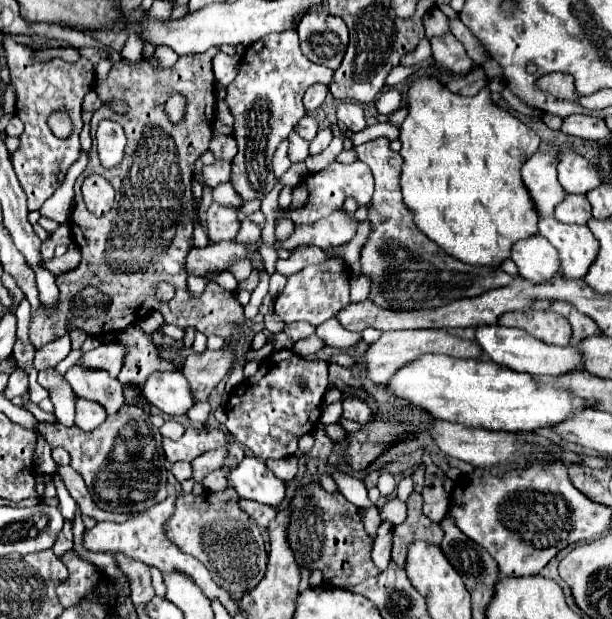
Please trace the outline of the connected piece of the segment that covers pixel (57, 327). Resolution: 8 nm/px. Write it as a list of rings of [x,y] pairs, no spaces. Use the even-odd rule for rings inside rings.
[[[210,48],[202,54],[190,54],[190,56],[180,56],[178,62],[168,68],[168,70],[154,70],[148,60],[138,60],[136,64],[130,64],[126,60],[120,60],[112,66],[108,78],[100,84],[96,84],[96,92],[102,100],[122,100],[128,104],[128,112],[118,114],[114,112],[108,104],[104,104],[98,112],[92,116],[92,134],[98,128],[98,122],[104,118],[116,120],[122,124],[126,136],[128,136],[128,146],[126,146],[126,156],[122,164],[110,172],[102,168],[98,158],[92,158],[90,150],[90,164],[84,170],[82,178],[90,174],[100,174],[114,188],[122,186],[124,180],[124,190],[118,194],[112,214],[122,214],[124,224],[114,222],[114,218],[96,218],[94,214],[88,212],[82,200],[80,186],[74,186],[76,192],[76,204],[74,212],[70,218],[70,230],[74,234],[74,242],[82,250],[82,262],[76,270],[60,274],[58,276],[58,288],[60,288],[60,304],[58,304],[58,316],[46,316],[42,308],[32,316],[30,322],[30,340],[36,346],[36,350],[48,342],[52,342],[56,336],[66,334],[66,320],[72,320],[72,328],[82,328],[90,336],[100,336],[100,334],[112,334],[120,332],[122,328],[134,324],[136,320],[144,318],[150,310],[158,310],[164,316],[166,324],[186,328],[194,326],[198,332],[204,336],[222,336],[226,342],[236,340],[234,336],[242,334],[242,324],[246,322],[242,306],[236,302],[234,294],[222,288],[215,281],[208,282],[203,294],[192,296],[186,286],[186,268],[184,268],[184,256],[192,248],[192,174],[194,174],[194,164],[200,158],[204,150],[208,150],[208,142],[212,138],[212,122],[216,118],[216,88],[214,88],[214,72],[212,72],[212,58],[218,54],[218,48]],[[174,94],[180,94],[186,98],[186,112],[184,118],[174,124],[168,114],[166,114],[166,100]],[[160,282],[168,282],[174,286],[174,298],[170,302],[158,302],[156,298],[156,288]]]

